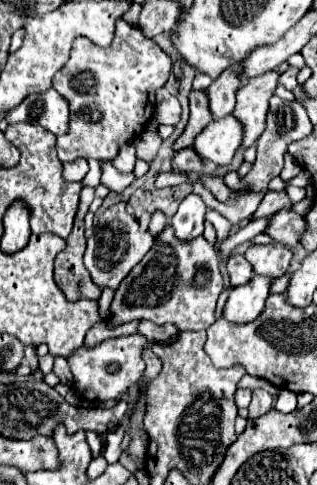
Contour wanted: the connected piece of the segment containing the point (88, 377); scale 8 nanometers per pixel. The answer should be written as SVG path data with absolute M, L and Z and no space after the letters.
M132 334L132 336L124 336L124 338L110 338L110 340L94 346L92 350L88 350L88 348L76 350L68 358L70 370L74 374L74 388L86 400L106 402L106 400L114 400L114 398L122 396L144 374L144 368L146 368L144 358L142 358L144 348L148 348L148 340L140 334Z

